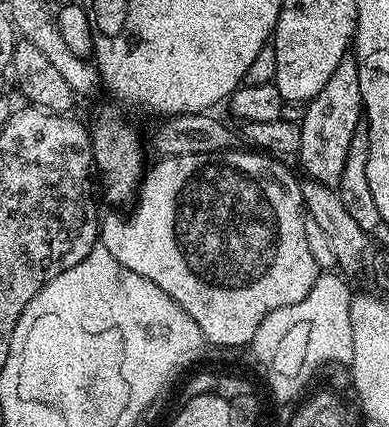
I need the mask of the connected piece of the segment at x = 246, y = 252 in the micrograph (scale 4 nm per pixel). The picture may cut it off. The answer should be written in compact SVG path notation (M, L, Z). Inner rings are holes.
M248 148L236 150L218 151L214 154L196 155L174 155L172 157L161 157L156 167L145 173L139 191L131 207L132 215L123 218L120 214L103 215L98 226L98 238L104 247L130 272L138 272L138 276L146 276L166 296L170 296L191 318L197 318L199 326L204 326L207 334L212 334L215 342L244 342L256 325L261 316L266 316L268 310L286 308L286 304L298 304L298 300L306 300L310 288L314 288L314 280L318 273L318 267L306 242L306 233L303 222L306 217L303 202L301 183L287 170L285 163L275 156L269 156L264 152L253 152Z

